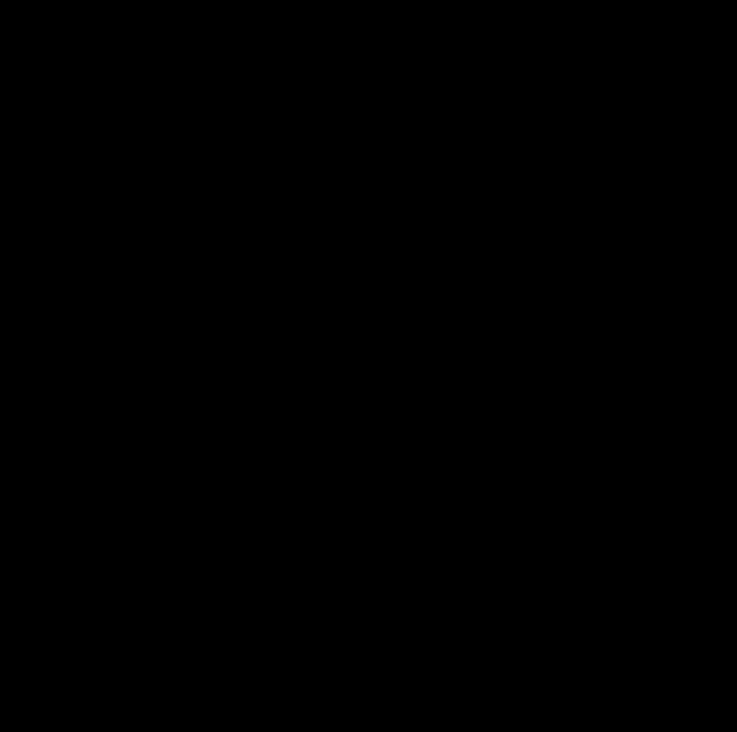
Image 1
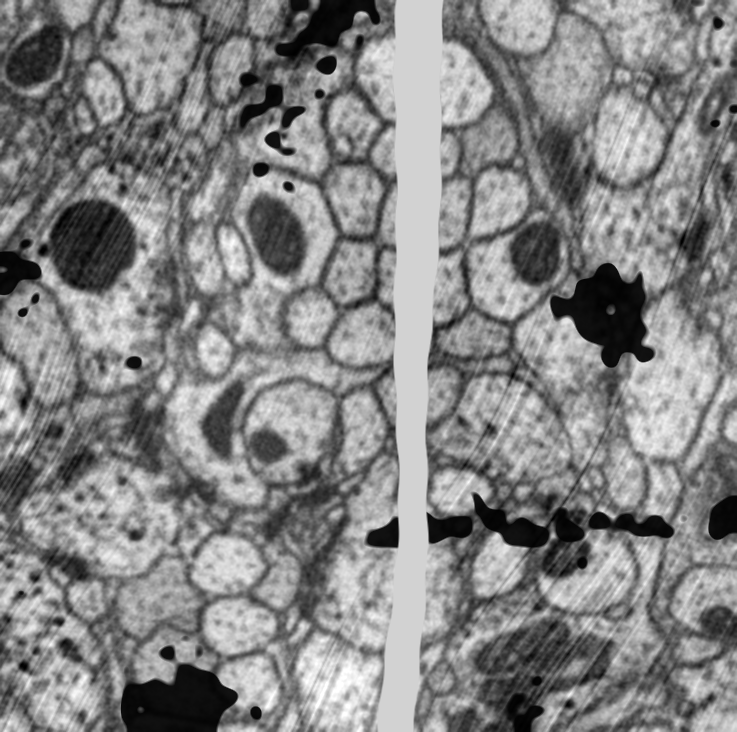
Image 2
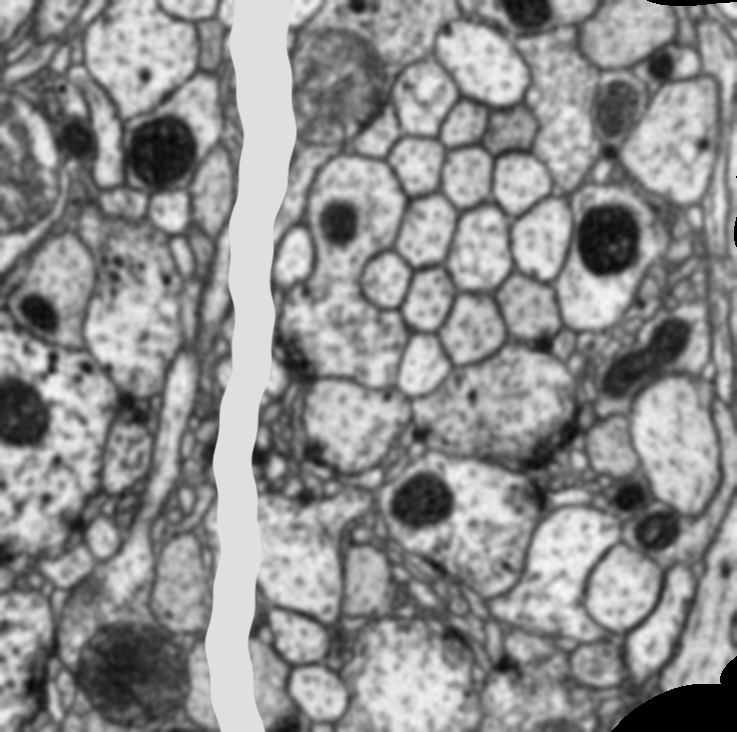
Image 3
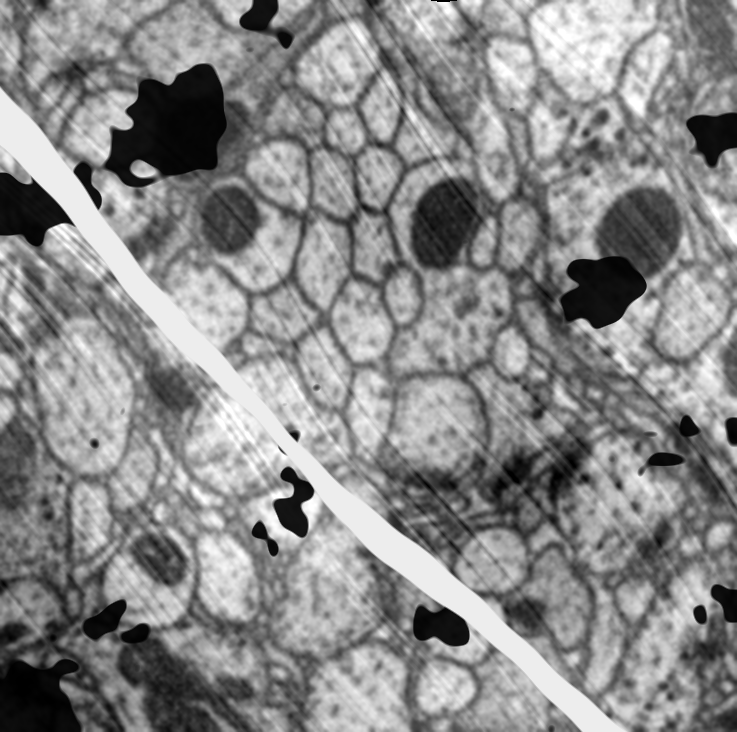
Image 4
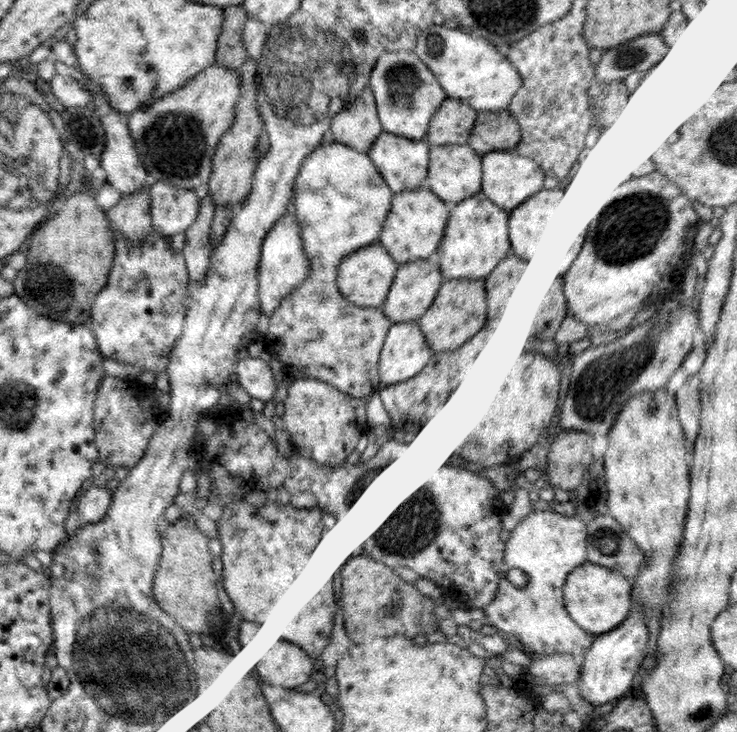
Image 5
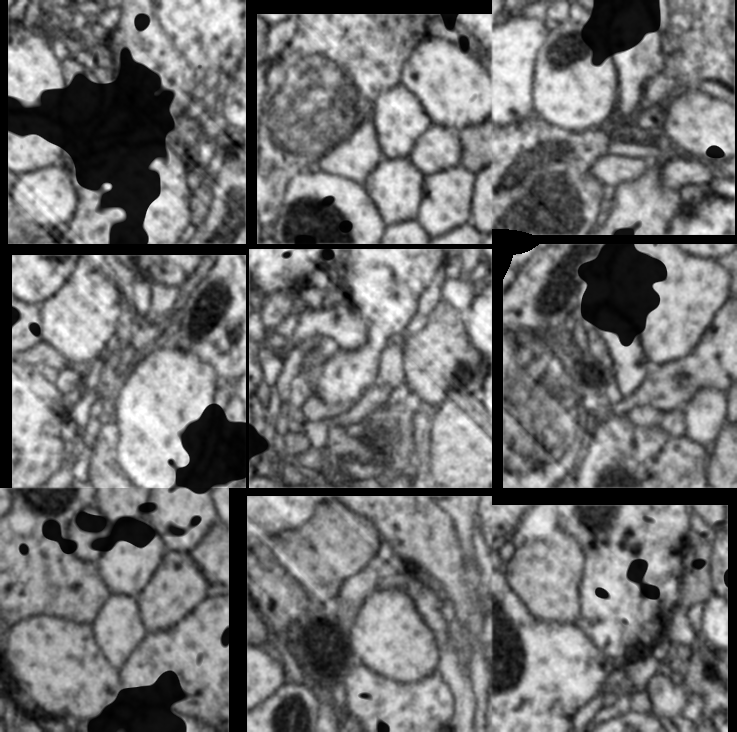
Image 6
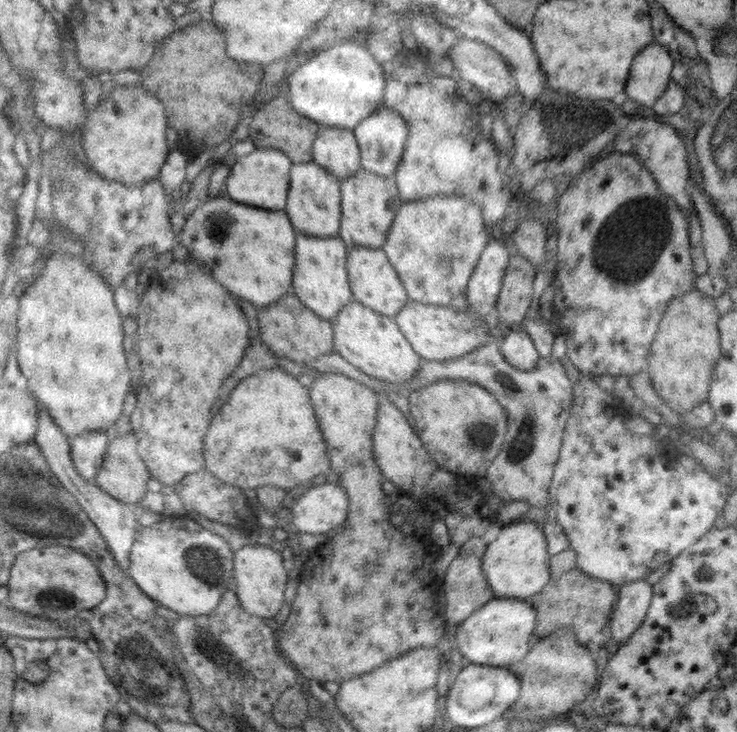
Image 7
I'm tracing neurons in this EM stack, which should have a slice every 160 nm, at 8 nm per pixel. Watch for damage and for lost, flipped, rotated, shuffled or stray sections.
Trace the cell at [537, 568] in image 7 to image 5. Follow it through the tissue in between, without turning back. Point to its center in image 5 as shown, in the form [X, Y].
[271, 574]

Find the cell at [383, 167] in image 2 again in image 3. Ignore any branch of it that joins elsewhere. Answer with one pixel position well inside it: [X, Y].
[467, 124]

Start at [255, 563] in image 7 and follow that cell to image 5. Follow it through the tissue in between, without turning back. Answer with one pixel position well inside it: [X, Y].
[547, 545]

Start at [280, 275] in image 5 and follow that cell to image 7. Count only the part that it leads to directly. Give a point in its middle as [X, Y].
[485, 282]

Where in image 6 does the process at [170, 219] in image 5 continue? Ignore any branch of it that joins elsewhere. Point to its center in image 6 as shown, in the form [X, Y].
[704, 416]

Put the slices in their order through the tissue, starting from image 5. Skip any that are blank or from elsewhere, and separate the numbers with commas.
5, 3, 6, 4, 2, 7

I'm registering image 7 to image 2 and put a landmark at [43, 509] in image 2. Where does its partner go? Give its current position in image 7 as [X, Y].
[686, 500]

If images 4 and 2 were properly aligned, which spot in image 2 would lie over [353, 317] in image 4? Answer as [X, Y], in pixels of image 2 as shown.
[381, 330]

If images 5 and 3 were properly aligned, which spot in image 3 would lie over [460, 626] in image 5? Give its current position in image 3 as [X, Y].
[473, 622]

